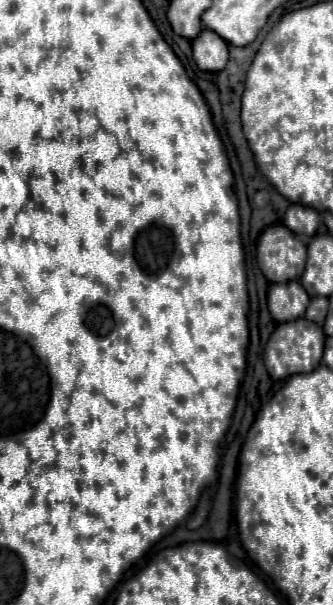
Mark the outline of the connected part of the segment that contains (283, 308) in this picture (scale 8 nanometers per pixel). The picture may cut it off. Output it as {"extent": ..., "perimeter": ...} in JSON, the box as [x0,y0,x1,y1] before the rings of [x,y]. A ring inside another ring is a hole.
{"extent":[268,281,310,321],"perimeter":[[[290,281],[284,285],[272,285],[268,291],[268,309],[274,321],[294,321],[300,319],[310,303],[308,293],[298,281]]]}

